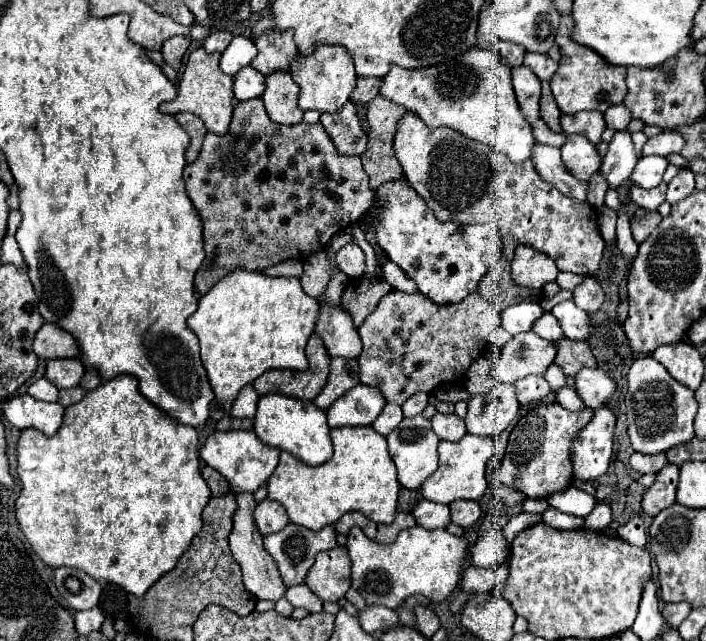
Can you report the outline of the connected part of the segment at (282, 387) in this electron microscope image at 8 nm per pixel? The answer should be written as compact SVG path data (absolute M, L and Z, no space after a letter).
M313 334L307 342L307 360L309 366L305 372L289 372L289 370L273 370L261 374L253 386L259 396L279 392L285 396L313 400L321 388L327 384L329 376L329 354L321 344L321 338Z

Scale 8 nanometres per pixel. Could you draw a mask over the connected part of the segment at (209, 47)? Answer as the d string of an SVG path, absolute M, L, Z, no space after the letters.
M211 32L211 34L205 38L203 48L205 48L209 54L211 54L211 52L223 52L223 50L229 46L231 38L233 38L231 32Z

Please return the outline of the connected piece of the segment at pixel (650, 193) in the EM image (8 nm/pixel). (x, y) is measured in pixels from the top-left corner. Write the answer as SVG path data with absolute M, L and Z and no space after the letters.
M661 182L657 188L645 190L645 188L631 188L631 196L633 202L645 210L657 210L661 202L665 202L665 190L667 190L667 182Z

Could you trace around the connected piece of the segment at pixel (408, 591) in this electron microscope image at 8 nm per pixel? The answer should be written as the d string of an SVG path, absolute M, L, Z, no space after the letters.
M421 526L405 528L393 544L377 544L369 540L361 528L353 528L347 536L347 552L351 558L351 586L367 604L397 608L407 596L423 594L431 602L445 602L461 580L461 564L467 554L467 540L447 530L427 530Z

